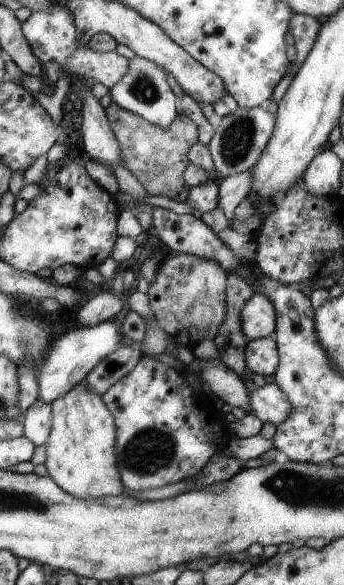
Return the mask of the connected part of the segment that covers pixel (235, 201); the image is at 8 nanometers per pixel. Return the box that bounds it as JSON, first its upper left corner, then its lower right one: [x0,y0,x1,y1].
[218,168,252,219]

